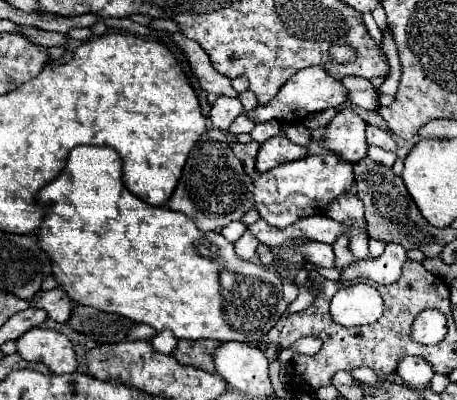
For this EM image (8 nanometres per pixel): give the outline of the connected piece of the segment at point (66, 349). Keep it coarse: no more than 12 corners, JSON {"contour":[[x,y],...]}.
{"contour":[[32,328],[16,352],[52,374],[76,372],[72,342]]}

